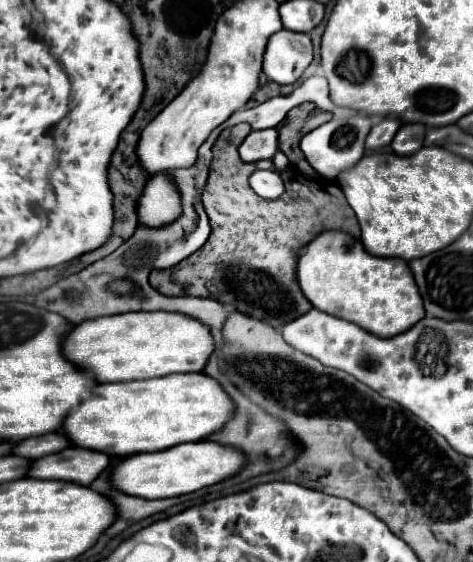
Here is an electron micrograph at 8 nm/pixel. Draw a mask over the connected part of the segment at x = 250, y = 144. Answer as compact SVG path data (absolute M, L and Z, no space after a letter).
M265 128L265 130L251 130L249 136L239 146L239 154L245 162L255 162L263 158L273 158L277 152L277 130Z

